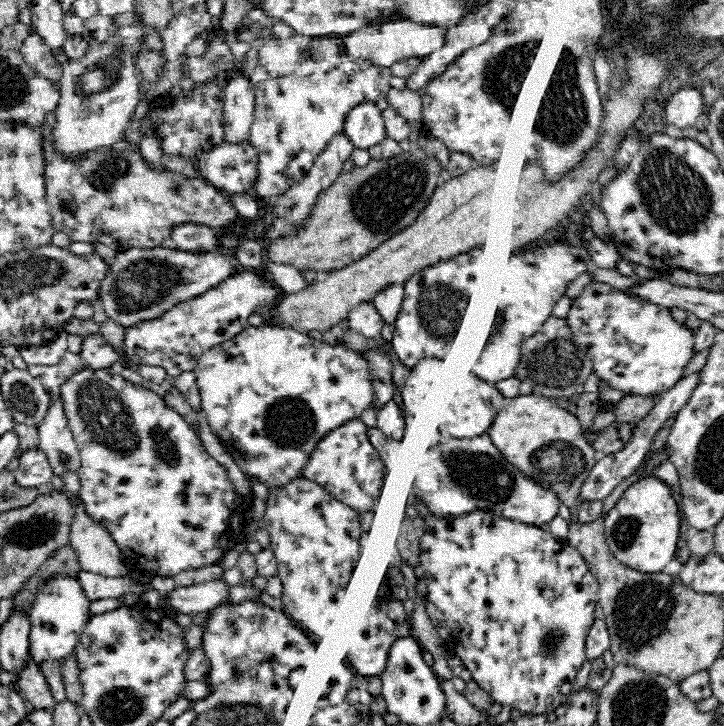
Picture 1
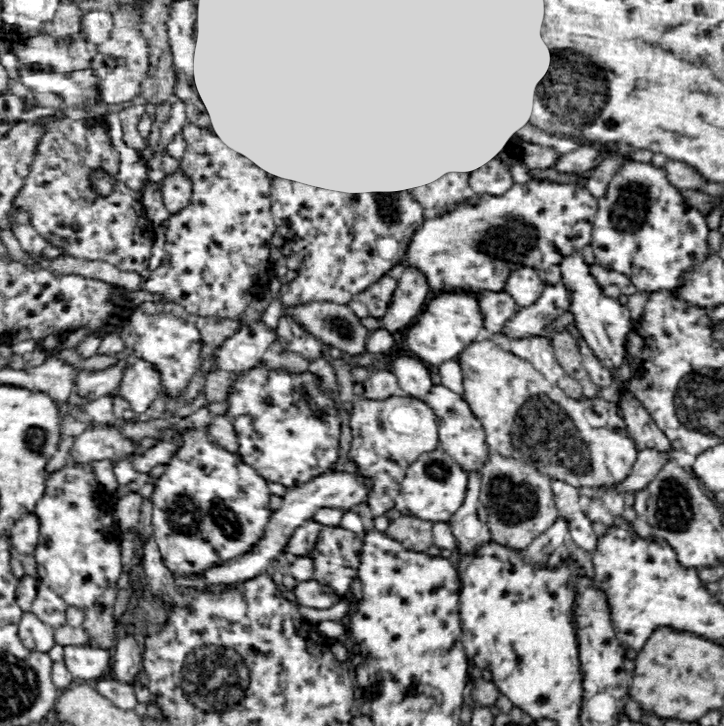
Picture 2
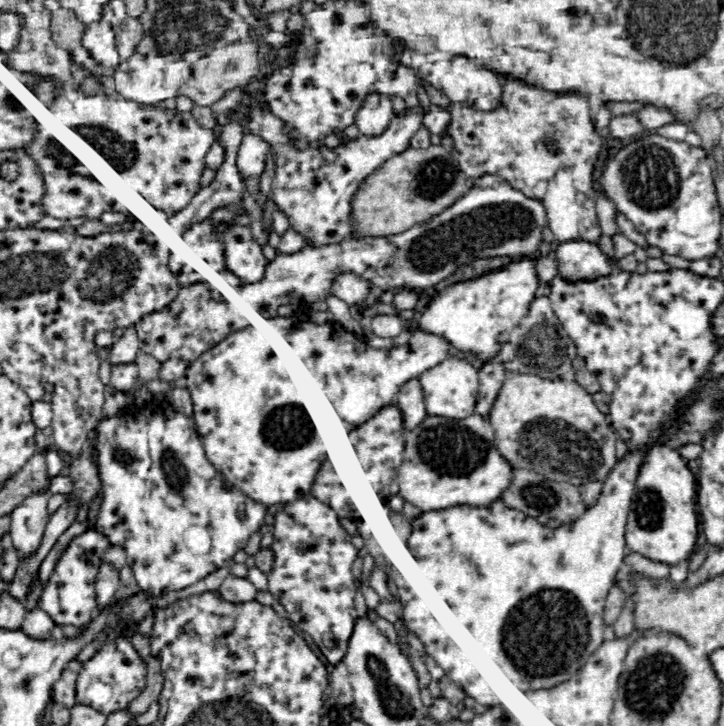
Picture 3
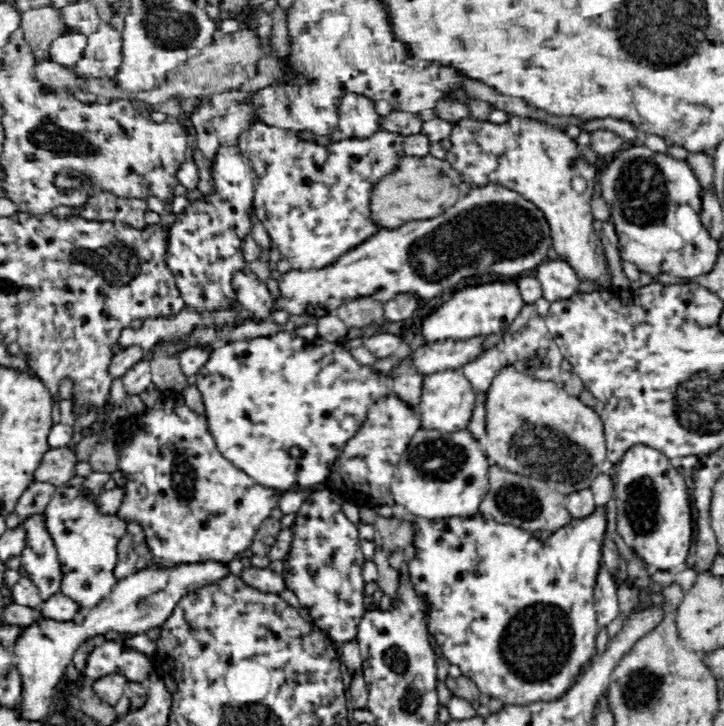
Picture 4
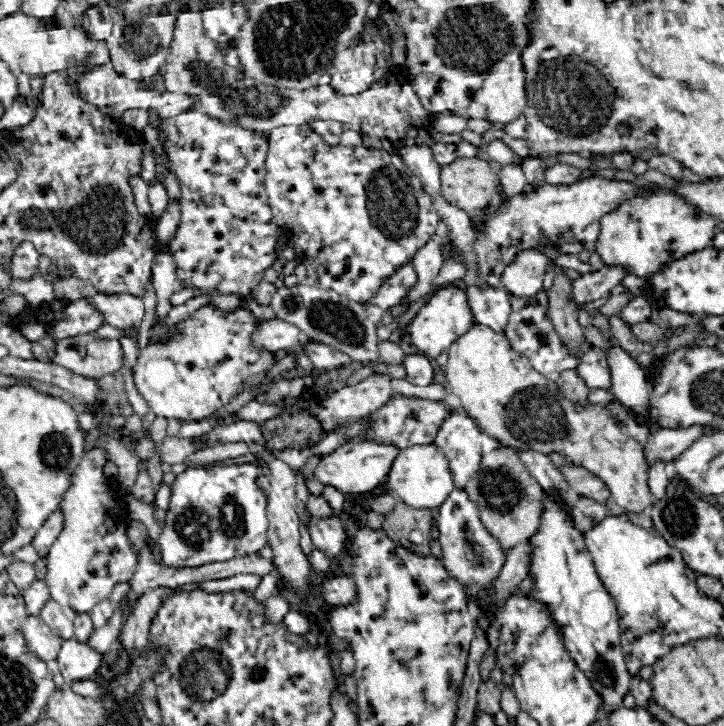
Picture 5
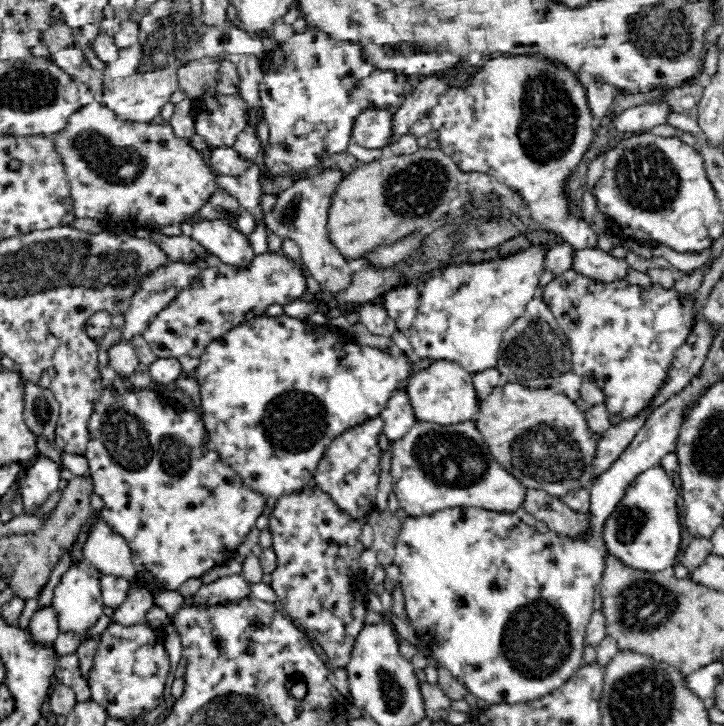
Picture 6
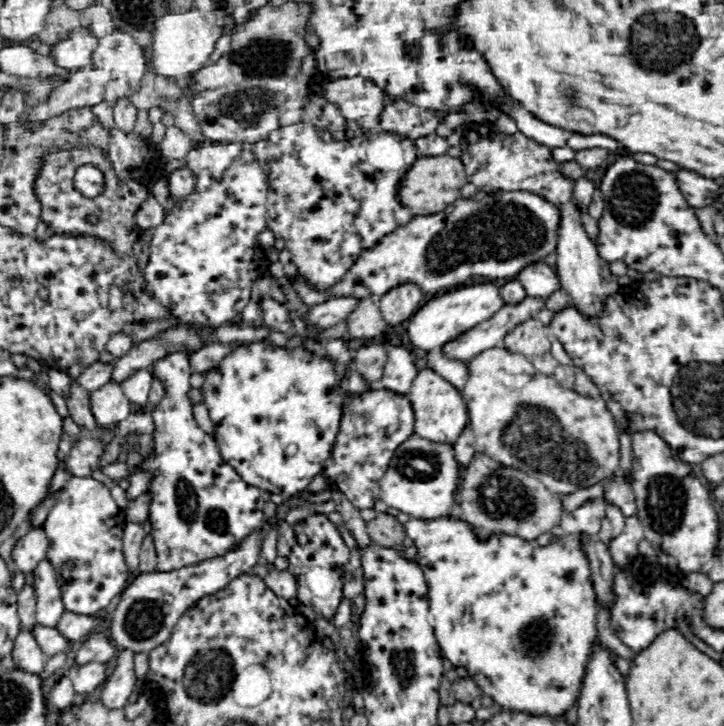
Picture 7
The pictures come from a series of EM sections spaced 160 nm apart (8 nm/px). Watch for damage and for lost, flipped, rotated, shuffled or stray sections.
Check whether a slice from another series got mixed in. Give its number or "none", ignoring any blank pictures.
none

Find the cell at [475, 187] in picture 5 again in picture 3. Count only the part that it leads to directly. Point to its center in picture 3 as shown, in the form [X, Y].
[418, 184]

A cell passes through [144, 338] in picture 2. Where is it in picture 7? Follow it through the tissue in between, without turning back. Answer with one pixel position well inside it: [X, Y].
[200, 507]

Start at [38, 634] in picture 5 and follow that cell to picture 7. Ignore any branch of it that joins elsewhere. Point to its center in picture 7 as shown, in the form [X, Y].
[27, 654]

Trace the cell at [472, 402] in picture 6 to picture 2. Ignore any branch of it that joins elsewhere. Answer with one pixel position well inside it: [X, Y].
[463, 437]

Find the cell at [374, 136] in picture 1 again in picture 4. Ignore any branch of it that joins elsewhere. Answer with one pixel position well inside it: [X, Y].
[356, 115]

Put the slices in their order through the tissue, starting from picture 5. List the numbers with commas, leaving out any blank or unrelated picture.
5, 2, 7, 4, 3, 6, 1

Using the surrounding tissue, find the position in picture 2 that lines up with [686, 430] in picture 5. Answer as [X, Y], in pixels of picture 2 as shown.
[689, 434]

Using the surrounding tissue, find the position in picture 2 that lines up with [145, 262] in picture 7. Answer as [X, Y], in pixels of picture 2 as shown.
[154, 262]

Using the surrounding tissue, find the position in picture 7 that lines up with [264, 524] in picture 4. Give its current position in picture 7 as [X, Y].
[257, 532]

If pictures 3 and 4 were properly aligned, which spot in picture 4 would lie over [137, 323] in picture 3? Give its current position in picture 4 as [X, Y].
[148, 316]

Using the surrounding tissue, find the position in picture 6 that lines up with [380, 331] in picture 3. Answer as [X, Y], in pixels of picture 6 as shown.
[374, 336]

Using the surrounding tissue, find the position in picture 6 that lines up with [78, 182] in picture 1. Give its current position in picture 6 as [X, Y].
[108, 176]

